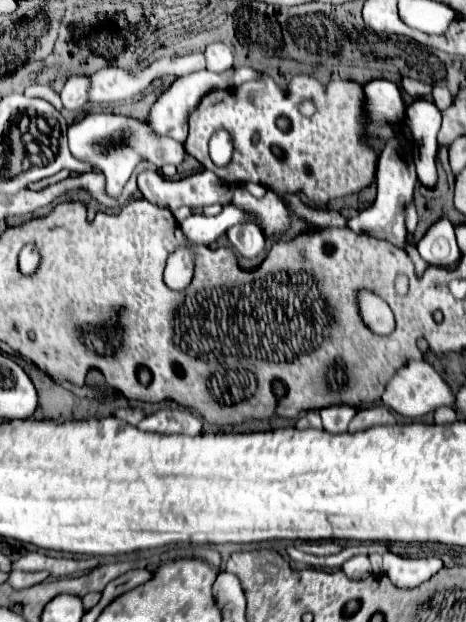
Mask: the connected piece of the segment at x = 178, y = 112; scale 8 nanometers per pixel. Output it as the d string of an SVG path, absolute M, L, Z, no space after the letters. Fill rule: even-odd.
M200 70L200 72L192 72L184 78L178 78L152 106L150 110L150 124L154 126L156 132L161 135L168 135L179 142L184 143L188 136L188 116L192 114L192 110L200 104L202 96L212 92L212 90L226 90L228 88L228 80L232 76L234 70L226 70L226 72L210 72L210 70ZM162 120L162 122L160 122Z

